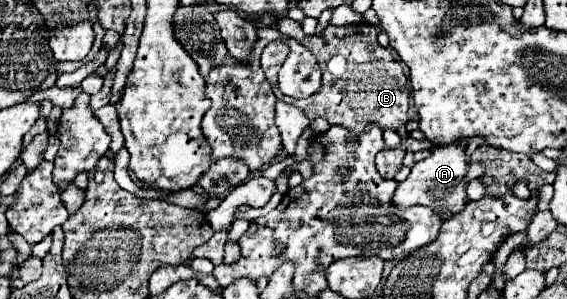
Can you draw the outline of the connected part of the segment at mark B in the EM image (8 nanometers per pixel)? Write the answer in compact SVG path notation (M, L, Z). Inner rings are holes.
M359 22L359 24L351 24L351 26L341 26L341 28L327 26L321 36L305 36L301 40L301 44L315 54L315 58L323 70L323 84L307 100L287 98L285 94L281 94L279 86L273 88L275 96L287 104L301 108L305 112L305 116L311 120L325 118L331 126L333 124L349 126L349 130L355 136L361 134L369 124L379 124L383 130L385 128L397 130L401 124L407 124L409 98L411 98L409 84L407 84L409 80L403 72L401 62L395 58L393 50L379 46L377 36L381 34L381 30L383 30L381 24L371 26L367 22ZM335 54L341 54L347 58L347 72L339 78L329 74L329 70L327 70L327 62ZM367 78L369 78L369 86L367 86Z

